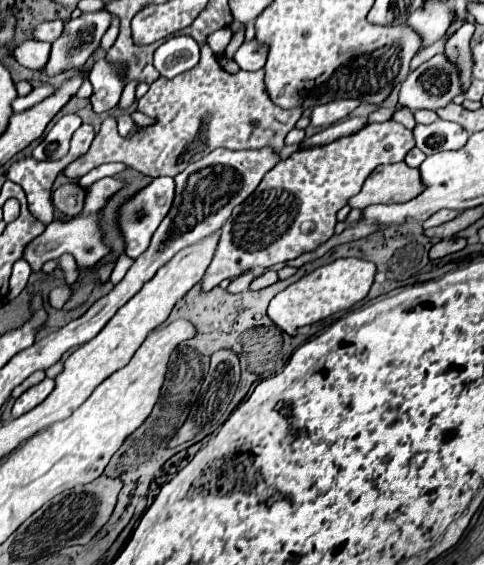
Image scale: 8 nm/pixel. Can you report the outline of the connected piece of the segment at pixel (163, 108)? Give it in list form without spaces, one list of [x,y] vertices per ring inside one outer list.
[[[193,22],[193,38],[199,42],[201,46],[201,60],[197,64],[197,68],[191,68],[187,72],[183,72],[183,76],[175,76],[175,78],[157,78],[149,92],[139,100],[139,110],[151,118],[157,118],[159,122],[155,126],[149,128],[141,128],[133,138],[107,138],[107,122],[103,122],[99,134],[95,136],[89,152],[81,158],[77,158],[75,162],[71,162],[63,174],[71,180],[79,180],[81,176],[85,176],[87,172],[91,172],[93,168],[107,164],[107,162],[123,162],[129,168],[135,168],[137,172],[151,176],[151,178],[159,178],[159,176],[177,176],[179,172],[183,172],[191,162],[203,158],[205,150],[207,154],[213,152],[215,148],[223,146],[229,150],[247,150],[247,148],[263,148],[263,146],[271,146],[273,150],[281,150],[283,148],[283,140],[287,136],[287,132],[291,128],[295,128],[295,122],[301,118],[303,108],[291,108],[291,110],[283,110],[277,104],[271,102],[271,98],[267,96],[265,84],[263,84],[263,70],[259,72],[243,72],[240,70],[236,74],[225,72],[219,66],[217,56],[211,52],[211,48],[205,44],[207,38],[207,30],[205,28],[197,28],[201,26],[199,22]]]

